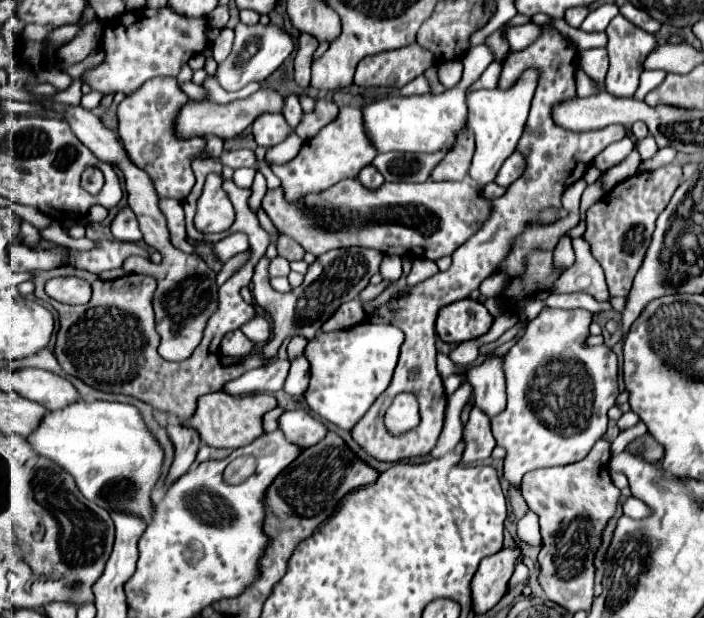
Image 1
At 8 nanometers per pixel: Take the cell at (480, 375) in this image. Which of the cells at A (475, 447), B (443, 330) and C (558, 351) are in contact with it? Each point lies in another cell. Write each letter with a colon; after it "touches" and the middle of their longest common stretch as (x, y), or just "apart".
A: touches (482, 411)
B: apart
C: touches (505, 390)

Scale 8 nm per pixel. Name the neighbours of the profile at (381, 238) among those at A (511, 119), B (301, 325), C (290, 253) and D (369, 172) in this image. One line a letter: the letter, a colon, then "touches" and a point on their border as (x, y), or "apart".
A: touches (474, 185)
B: touches (342, 247)
C: touches (294, 241)
D: touches (369, 187)

